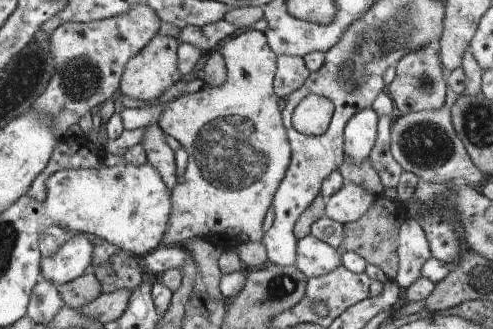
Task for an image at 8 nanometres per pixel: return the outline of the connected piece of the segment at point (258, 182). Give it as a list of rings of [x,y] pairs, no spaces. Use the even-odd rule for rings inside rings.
[[[248,29],[240,31],[236,35],[228,38],[219,47],[221,56],[226,64],[226,81],[217,88],[205,87],[199,92],[193,94],[187,94],[181,96],[171,103],[165,103],[166,109],[161,115],[158,122],[158,129],[162,130],[166,135],[174,137],[181,144],[181,146],[187,151],[189,160],[186,166],[186,173],[179,177],[178,183],[172,190],[172,217],[170,219],[170,225],[168,226],[167,235],[164,238],[165,245],[184,245],[185,241],[191,238],[203,238],[207,241],[218,242],[223,246],[235,247],[238,244],[246,242],[262,242],[265,239],[263,232],[263,222],[267,211],[273,203],[274,196],[278,192],[278,188],[282,184],[282,180],[286,178],[285,171],[289,166],[289,159],[293,158],[293,147],[289,147],[289,133],[286,131],[286,127],[283,127],[281,123],[281,111],[277,107],[277,97],[273,93],[273,77],[275,71],[278,71],[278,64],[275,63],[275,52],[271,49],[269,41],[261,31],[255,31]]]

